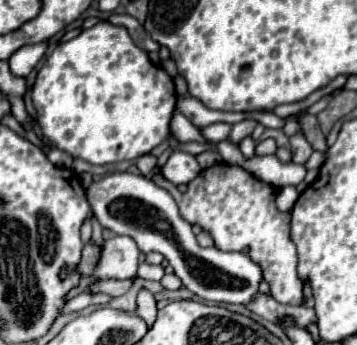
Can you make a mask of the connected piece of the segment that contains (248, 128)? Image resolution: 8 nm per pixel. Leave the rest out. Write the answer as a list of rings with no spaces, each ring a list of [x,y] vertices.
[[[243,119],[243,121],[235,123],[233,129],[231,129],[231,135],[229,135],[229,141],[231,141],[231,143],[239,143],[243,137],[247,137],[247,135],[253,133],[255,125],[257,125],[255,119]]]

